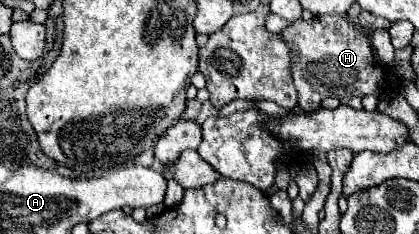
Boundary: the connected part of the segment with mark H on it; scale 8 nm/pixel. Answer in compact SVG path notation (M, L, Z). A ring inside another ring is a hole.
M316 17L312 21L298 19L282 31L284 41L292 49L292 77L298 91L298 105L304 111L320 107L322 99L336 97L342 103L350 97L366 97L376 93L378 97L394 95L400 85L388 81L386 67L378 61L370 37L358 27L348 23L344 17Z

